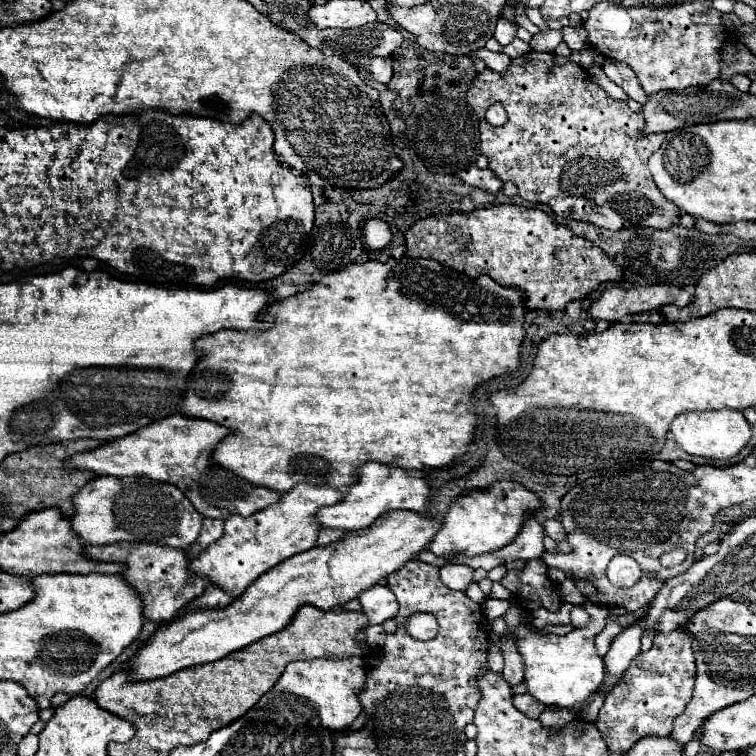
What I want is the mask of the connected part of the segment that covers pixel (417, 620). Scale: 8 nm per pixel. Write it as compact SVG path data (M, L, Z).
M412 613L406 621L406 633L418 641L435 638L438 628L438 619L432 613Z

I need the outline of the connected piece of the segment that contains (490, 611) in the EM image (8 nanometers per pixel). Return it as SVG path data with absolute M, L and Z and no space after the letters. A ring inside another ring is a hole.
M488 597L486 601L484 601L484 615L486 615L486 619L488 621L492 621L492 619L496 619L496 617L500 617L500 615L504 615L506 611L508 611L508 607L512 607L514 603L510 601L510 599L492 599L492 597Z

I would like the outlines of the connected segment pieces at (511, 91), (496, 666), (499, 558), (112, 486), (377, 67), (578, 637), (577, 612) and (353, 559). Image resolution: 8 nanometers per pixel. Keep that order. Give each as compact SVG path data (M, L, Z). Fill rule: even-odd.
M530 51L512 59L506 75L484 69L472 79L466 101L480 117L480 151L488 157L488 167L502 181L512 181L522 199L544 203L558 217L586 221L612 231L628 227L670 229L670 225L678 223L680 209L662 197L662 191L654 185L648 169L648 157L662 145L664 135L654 133L638 137L638 129L644 125L642 115L630 111L626 101L614 101L578 63L572 63L568 57ZM494 103L502 103L508 113L508 123L502 127L492 127L484 119L484 113Z
M493 647L488 651L487 660L490 669L502 673L504 662L501 652L497 648Z
M528 517L528 519L524 519L520 533L514 537L514 541L510 545L506 545L498 551L492 551L492 553L472 557L472 559L466 559L466 557L448 559L448 563L466 563L474 569L482 567L482 569L490 571L492 567L496 567L500 563L512 563L516 559L540 559L540 555L544 551L542 537L544 537L542 525L534 517Z
M94 477L72 497L72 503L72 531L88 545L130 541L186 549L196 541L204 519L176 485L148 477Z
M374 57L370 63L370 71L378 83L388 83L392 77L392 63L390 63L390 59Z
M586 601L590 613L594 613L594 625L586 629L574 629L566 635L542 633L534 625L520 623L516 627L516 647L524 659L524 683L528 693L536 697L540 703L550 707L570 707L586 701L594 689L600 687L604 679L604 663L596 655L594 637L604 629L608 609L600 609L598 605Z
M572 605L572 611L570 611L570 619L572 619L572 625L574 627L586 627L586 623L590 623L590 613L586 611L584 605Z
M390 511L378 517L372 527L348 531L342 539L326 547L312 547L310 551L288 557L270 573L260 575L246 589L246 593L234 599L226 609L190 611L158 629L146 647L142 647L132 659L132 677L148 681L172 675L198 663L222 659L236 649L284 629L300 605L316 605L322 611L344 605L356 599L358 593L386 579L406 561L414 559L422 549L426 549L440 525L442 517L432 519L410 511Z

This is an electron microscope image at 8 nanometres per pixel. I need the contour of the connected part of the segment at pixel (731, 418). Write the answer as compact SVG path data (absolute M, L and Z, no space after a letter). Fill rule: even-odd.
M722 409L722 411L686 411L686 413L680 413L672 421L670 433L674 435L674 441L690 455L700 455L700 457L708 457L708 459L730 459L748 443L752 429L740 411Z

